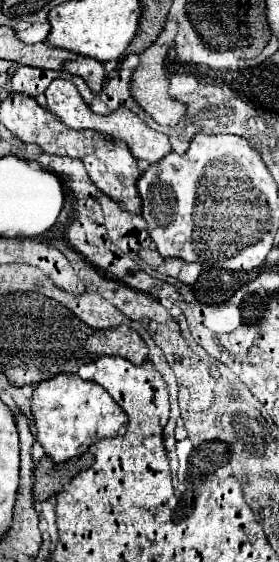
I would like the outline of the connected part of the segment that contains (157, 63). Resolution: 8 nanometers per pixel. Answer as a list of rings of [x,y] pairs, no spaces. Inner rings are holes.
[[[167,18],[159,38],[155,40],[155,44],[151,44],[145,52],[139,54],[139,66],[133,70],[131,84],[129,84],[135,102],[139,102],[139,106],[161,126],[175,126],[185,114],[185,104],[169,98],[169,94],[167,94],[169,78],[167,78],[167,72],[165,72],[165,56],[167,56],[167,50],[173,46],[175,34],[177,34],[177,24]]]

